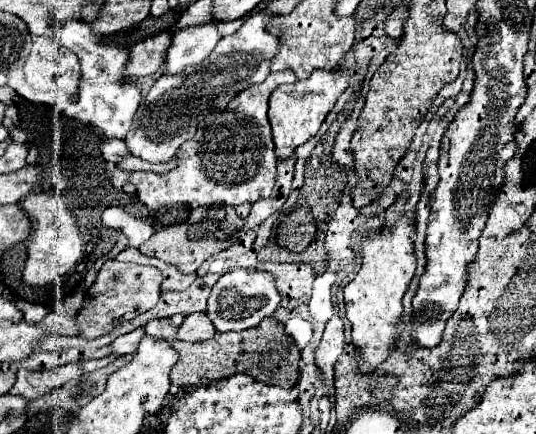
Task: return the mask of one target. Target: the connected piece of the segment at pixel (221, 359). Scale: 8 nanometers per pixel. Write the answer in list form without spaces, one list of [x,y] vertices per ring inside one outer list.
[[[265,319],[253,329],[221,333],[199,343],[175,341],[175,349],[179,351],[179,361],[171,371],[171,383],[181,387],[197,385],[201,379],[217,381],[235,373],[245,373],[261,383],[273,383],[285,389],[291,389],[299,379],[299,349],[275,319]]]

